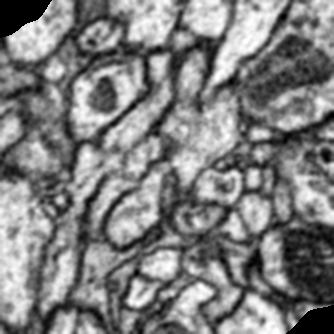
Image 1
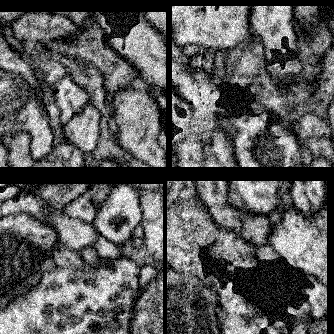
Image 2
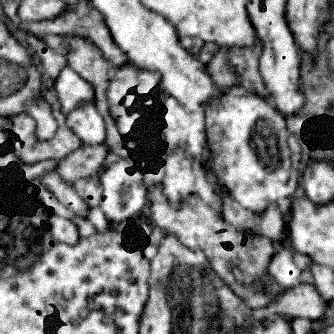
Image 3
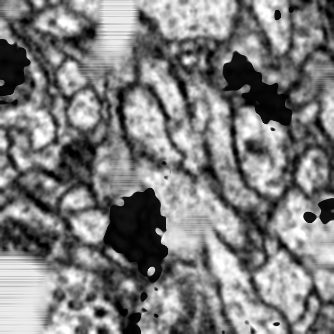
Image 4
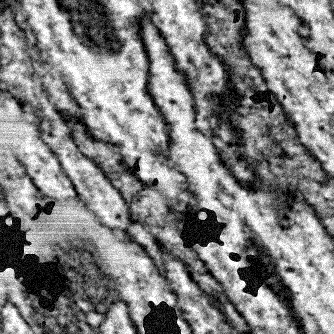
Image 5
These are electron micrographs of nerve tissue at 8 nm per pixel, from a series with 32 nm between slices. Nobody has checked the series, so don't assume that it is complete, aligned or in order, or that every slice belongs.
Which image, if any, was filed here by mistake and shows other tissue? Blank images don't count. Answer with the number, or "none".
5

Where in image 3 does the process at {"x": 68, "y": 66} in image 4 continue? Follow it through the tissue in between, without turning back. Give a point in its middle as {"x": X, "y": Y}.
{"x": 73, "y": 93}

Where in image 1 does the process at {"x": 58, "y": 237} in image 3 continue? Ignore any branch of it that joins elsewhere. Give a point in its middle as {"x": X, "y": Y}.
{"x": 283, "y": 213}

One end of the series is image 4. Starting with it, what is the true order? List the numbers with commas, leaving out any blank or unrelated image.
4, 1, 2, 3

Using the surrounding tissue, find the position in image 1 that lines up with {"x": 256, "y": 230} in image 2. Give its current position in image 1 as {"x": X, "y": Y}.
{"x": 163, "y": 59}

